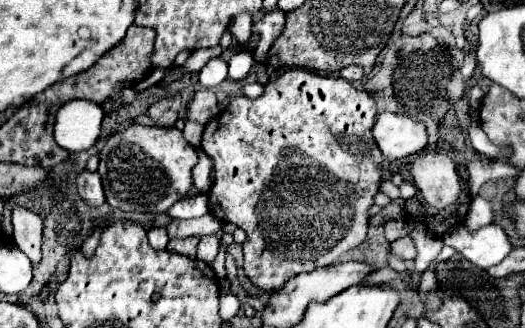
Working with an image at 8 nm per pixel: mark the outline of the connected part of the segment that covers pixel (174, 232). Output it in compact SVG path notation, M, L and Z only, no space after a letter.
M207 213L203 217L197 217L197 219L173 219L167 227L169 231L169 237L205 237L205 235L211 235L211 233L217 233L221 229L221 221Z

